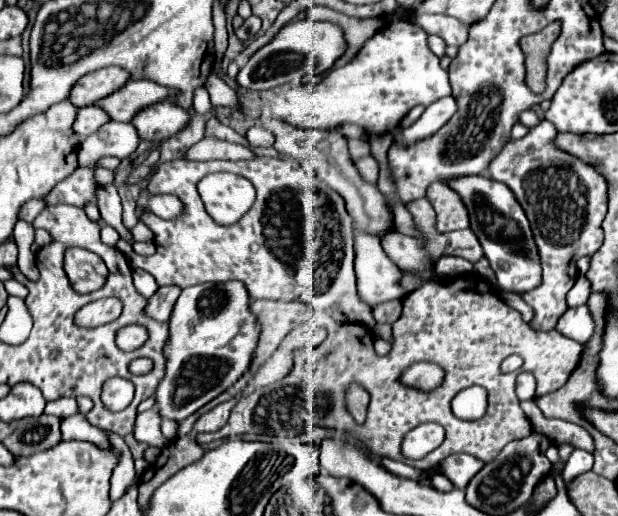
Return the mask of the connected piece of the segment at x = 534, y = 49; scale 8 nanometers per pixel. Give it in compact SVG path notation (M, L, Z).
M560 21L552 22L542 31L520 40L520 46L526 54L526 84L534 94L542 94L546 90L546 58L560 28Z

